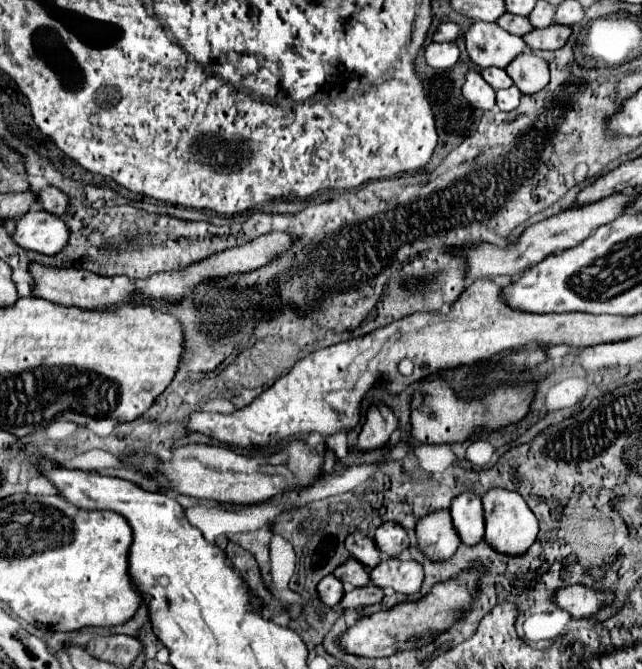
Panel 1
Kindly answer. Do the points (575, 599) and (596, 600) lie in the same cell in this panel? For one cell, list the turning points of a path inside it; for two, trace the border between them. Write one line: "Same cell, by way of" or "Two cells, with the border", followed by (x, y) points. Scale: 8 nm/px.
Same cell, by way of (585, 605)

